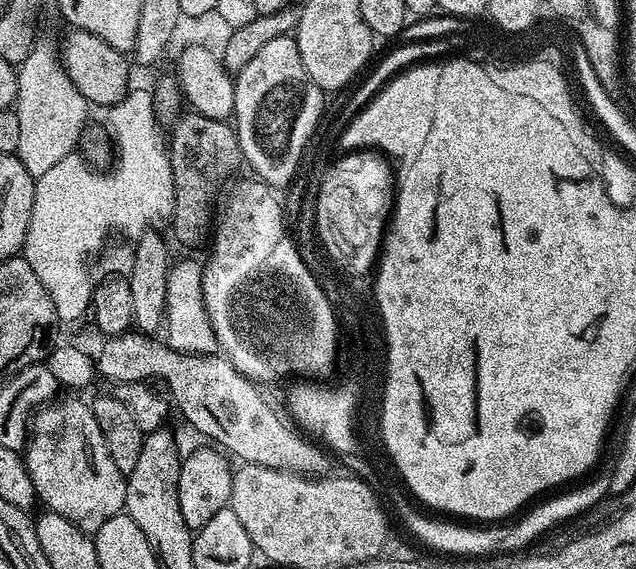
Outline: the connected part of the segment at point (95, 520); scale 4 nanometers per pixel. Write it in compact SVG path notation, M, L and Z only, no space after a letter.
M72 396L76 398L57 397L55 400L39 407L33 413L30 419L30 433L26 443L26 449L23 451L22 457L24 467L28 469L30 480L36 489L36 497L41 503L45 502L47 509L51 513L62 516L66 520L70 520L70 524L77 526L79 530L85 532L95 532L98 528L102 528L102 524L106 524L106 520L110 520L110 516L121 513L124 509L124 501L126 500L126 476L118 468L118 464L114 464L114 456L110 456L110 448L106 448L106 440L102 436L102 428L98 428L98 420L94 416L91 405L87 401L83 402L80 396Z

